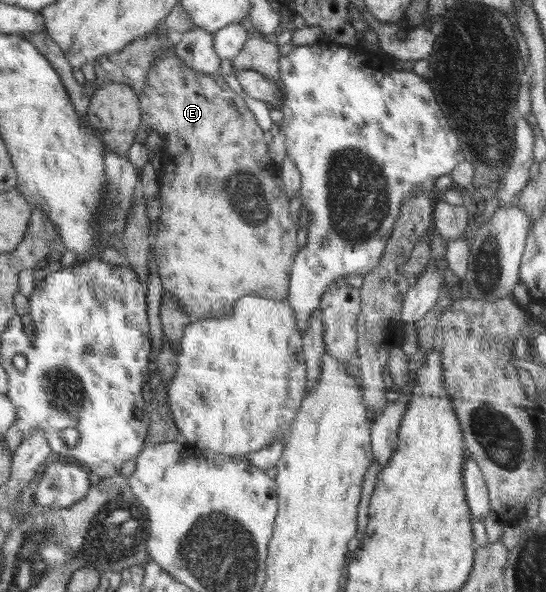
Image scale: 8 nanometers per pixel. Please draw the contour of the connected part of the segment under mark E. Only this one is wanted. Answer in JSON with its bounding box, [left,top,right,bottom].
[141,46,301,319]

